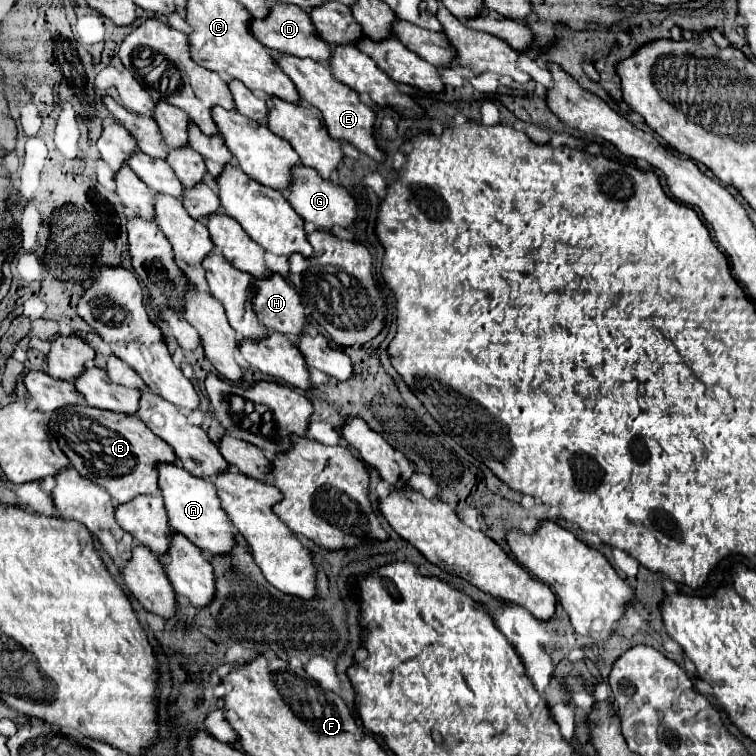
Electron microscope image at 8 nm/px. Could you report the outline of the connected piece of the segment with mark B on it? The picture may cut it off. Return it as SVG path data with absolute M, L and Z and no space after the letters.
M66 407L66 411L52 413L50 431L54 431L54 437L58 439L58 443L62 443L62 451L66 451L66 455L70 457L72 467L76 467L76 471L82 477L106 489L116 505L128 503L138 495L156 493L158 491L156 465L178 461L174 449L164 439L154 435L140 419L126 419L124 415L114 415L112 411L98 411L92 407Z

